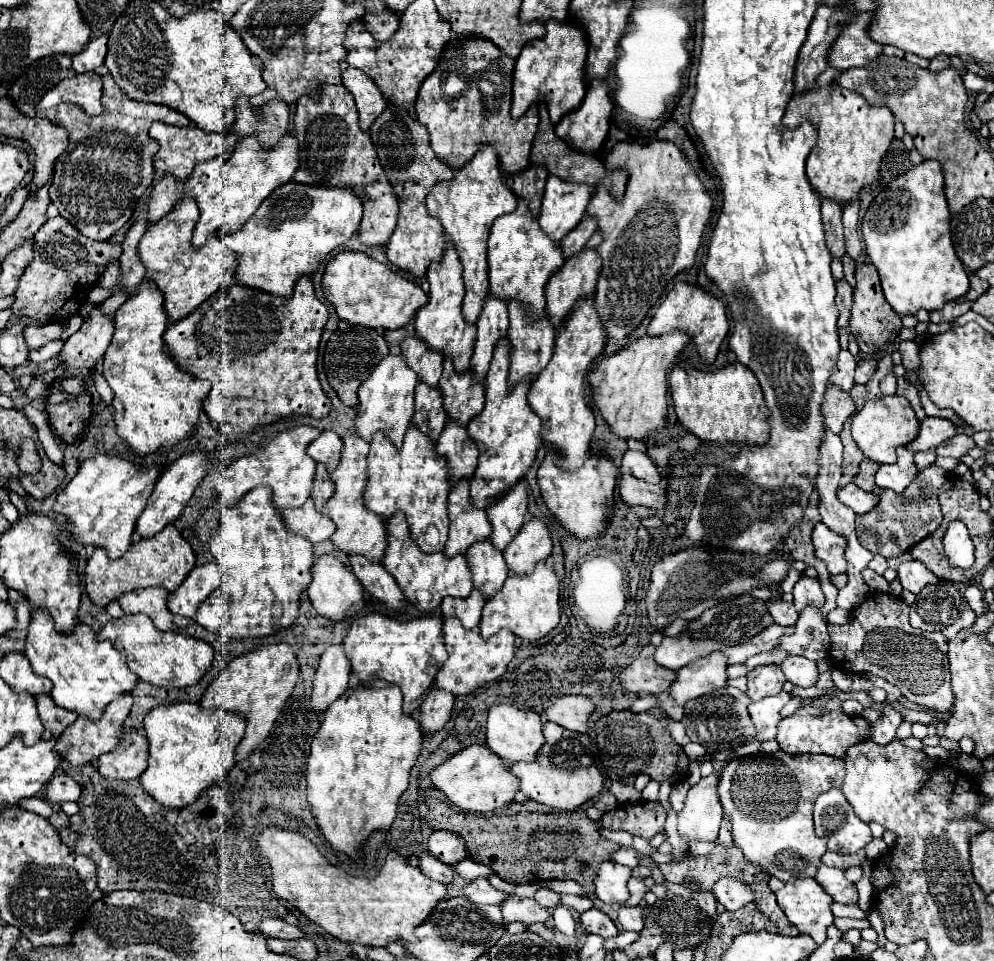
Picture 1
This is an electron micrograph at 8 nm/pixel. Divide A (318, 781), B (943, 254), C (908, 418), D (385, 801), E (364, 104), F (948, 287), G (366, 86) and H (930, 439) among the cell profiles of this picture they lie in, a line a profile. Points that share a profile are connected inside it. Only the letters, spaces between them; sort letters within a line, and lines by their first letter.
A D
B F
C
E G
H

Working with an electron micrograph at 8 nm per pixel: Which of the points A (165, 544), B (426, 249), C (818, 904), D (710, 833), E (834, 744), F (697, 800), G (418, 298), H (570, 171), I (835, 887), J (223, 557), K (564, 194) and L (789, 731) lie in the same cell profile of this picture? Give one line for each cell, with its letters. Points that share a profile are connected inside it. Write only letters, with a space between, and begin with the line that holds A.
A
B
C
D F
E L
G
H
I
J
K

